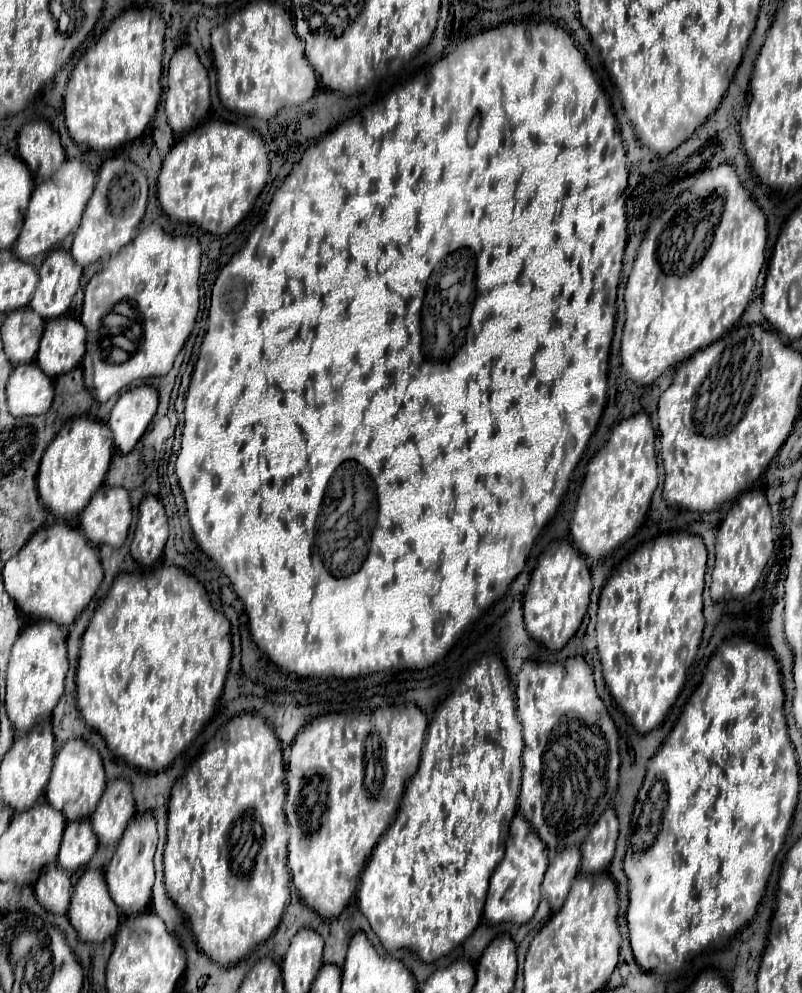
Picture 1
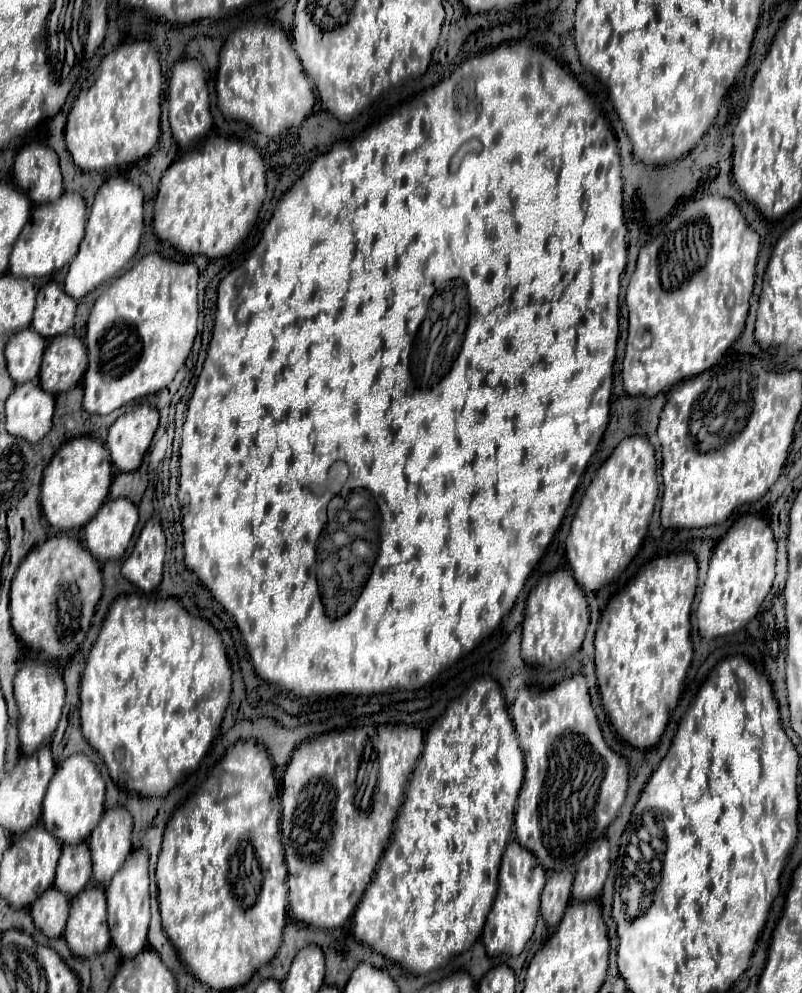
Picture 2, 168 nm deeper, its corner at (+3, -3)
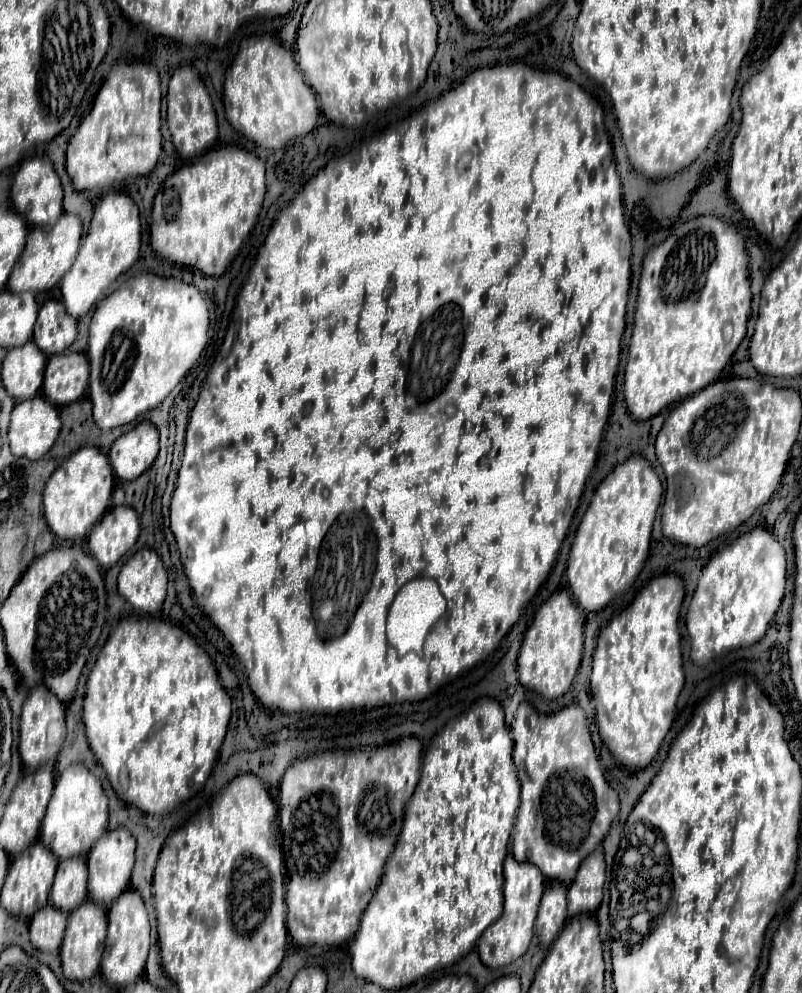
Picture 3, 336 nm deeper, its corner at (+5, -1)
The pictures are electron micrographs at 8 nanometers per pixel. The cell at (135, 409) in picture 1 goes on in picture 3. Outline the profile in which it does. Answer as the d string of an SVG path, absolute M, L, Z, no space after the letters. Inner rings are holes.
M145 421L113 443L109 451L109 461L121 481L135 481L143 471L153 465L157 453L159 431Z

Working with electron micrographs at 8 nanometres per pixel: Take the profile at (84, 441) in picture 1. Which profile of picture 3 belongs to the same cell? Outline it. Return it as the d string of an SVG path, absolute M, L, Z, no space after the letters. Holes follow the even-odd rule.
M83 447L73 453L47 481L43 493L43 511L49 523L49 529L57 539L83 539L89 535L91 527L107 513L109 499L115 487L113 467L97 447Z

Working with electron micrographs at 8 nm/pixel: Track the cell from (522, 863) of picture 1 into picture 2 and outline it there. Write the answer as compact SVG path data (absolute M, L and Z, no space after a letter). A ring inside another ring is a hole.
M509 841L505 847L501 869L499 869L499 889L495 895L495 903L487 915L483 927L483 943L489 955L519 955L527 941L533 935L535 921L539 917L539 897L545 885L545 869L529 849L517 845L517 841Z

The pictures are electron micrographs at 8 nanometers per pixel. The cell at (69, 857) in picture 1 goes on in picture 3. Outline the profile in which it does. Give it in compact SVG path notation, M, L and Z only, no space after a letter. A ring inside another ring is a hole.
M71 857L59 861L55 883L51 889L51 903L65 913L71 913L87 899L87 863L85 857Z

